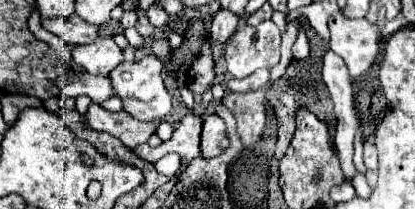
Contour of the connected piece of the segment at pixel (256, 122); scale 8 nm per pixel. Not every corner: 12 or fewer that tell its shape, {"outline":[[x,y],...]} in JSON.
{"outline":[[264,89],[228,93],[244,147],[256,143],[266,125]]}

